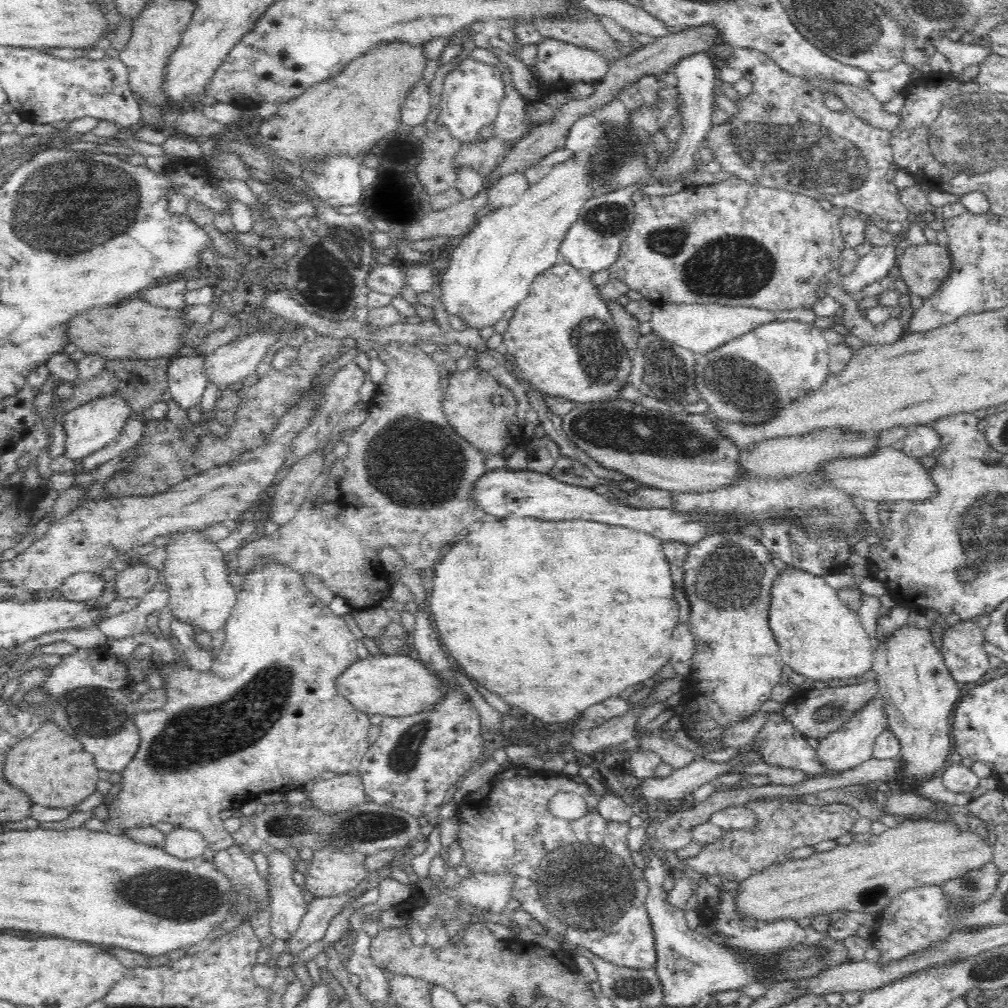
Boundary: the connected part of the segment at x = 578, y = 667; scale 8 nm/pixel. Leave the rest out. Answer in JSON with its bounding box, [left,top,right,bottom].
[429,518,678,724]

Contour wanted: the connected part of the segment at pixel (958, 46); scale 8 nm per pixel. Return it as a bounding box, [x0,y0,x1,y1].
[933,36,992,77]

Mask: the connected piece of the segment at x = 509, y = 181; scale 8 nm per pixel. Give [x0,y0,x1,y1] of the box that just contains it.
[486,172,529,211]

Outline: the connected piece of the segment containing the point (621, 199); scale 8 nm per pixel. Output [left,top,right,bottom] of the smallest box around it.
[559,176,660,272]

